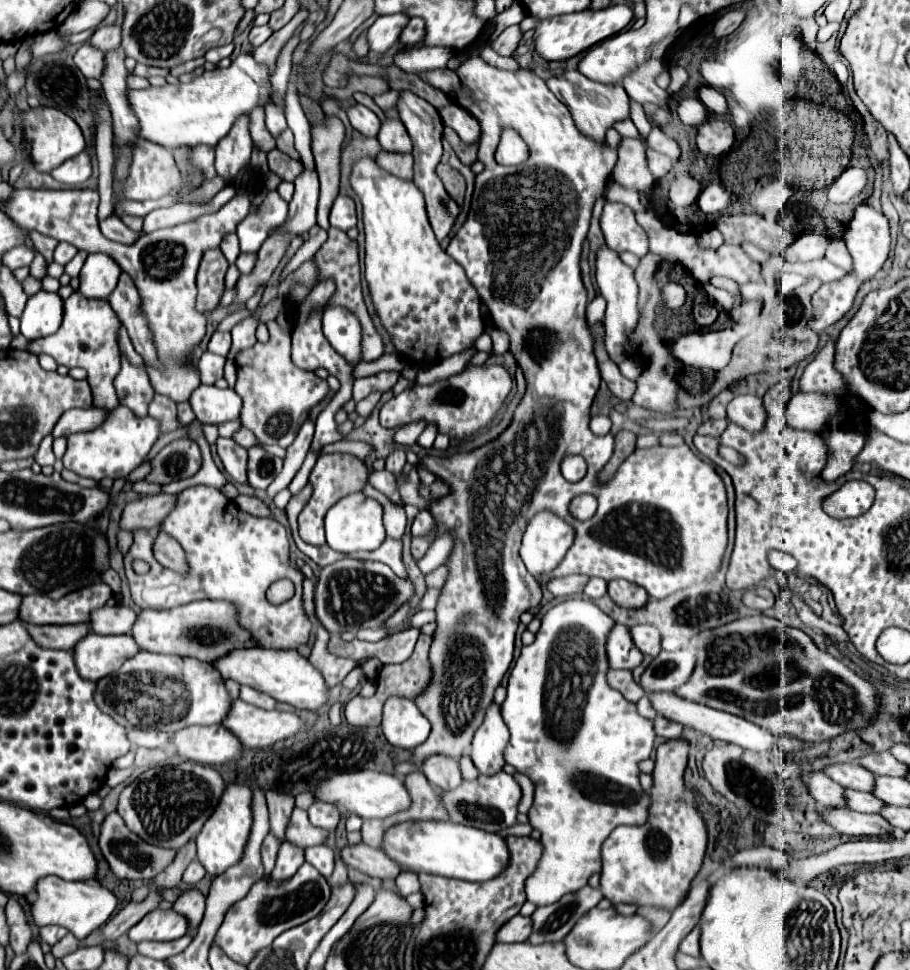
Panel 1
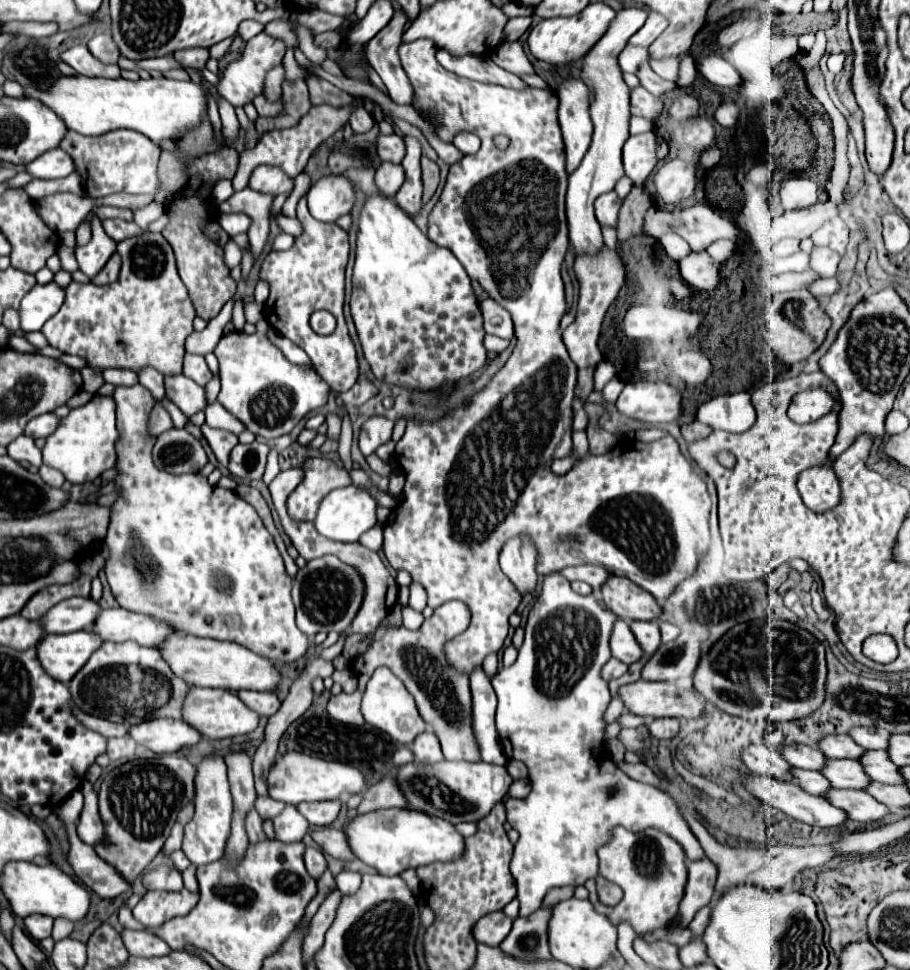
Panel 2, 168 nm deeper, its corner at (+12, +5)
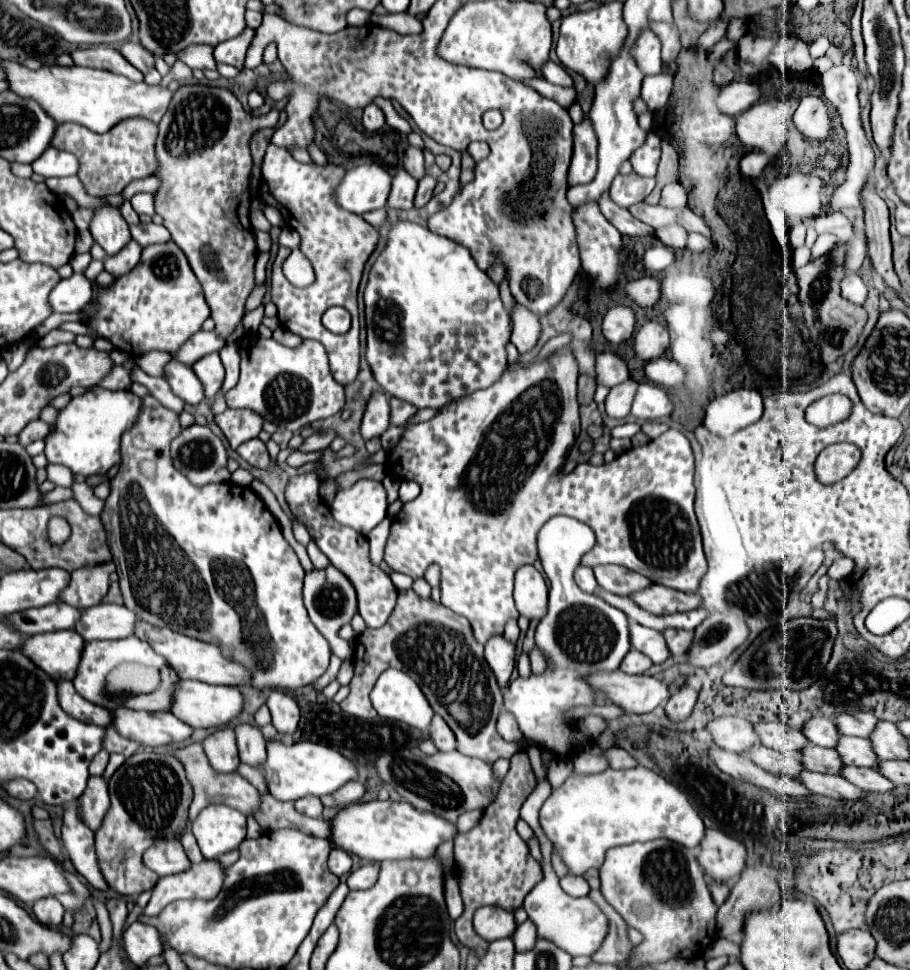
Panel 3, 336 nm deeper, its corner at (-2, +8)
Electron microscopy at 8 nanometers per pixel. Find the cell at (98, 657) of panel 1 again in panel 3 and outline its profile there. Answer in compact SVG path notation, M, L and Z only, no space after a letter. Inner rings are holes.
M76 630L36 634L24 642L22 650L54 680L72 680L80 664L84 638L78 636Z

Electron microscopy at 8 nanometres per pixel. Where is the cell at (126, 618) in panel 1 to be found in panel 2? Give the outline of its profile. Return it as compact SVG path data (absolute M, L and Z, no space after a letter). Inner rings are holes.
M70 597L54 605L44 617L38 619L38 623L44 633L72 633L90 629L100 611L100 605L92 599Z

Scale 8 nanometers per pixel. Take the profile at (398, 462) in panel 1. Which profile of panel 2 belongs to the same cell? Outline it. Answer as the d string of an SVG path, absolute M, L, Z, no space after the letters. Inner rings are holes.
M372 415L364 421L358 435L358 445L362 455L374 453L382 443L386 443L392 437L392 421L382 415Z

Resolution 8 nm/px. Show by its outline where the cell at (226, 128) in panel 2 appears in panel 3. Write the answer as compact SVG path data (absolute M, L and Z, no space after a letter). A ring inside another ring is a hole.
M192 46L192 48L184 48L184 52L176 54L178 60L182 60L186 66L190 68L198 68L198 70L216 70L216 62L212 60L212 46Z

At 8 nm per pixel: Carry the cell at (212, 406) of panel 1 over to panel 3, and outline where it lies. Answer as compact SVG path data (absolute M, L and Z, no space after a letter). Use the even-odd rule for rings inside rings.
M170 360L166 366L164 378L168 380L172 392L180 396L186 404L200 404L204 400L204 386L200 384L198 376L192 372L190 366Z

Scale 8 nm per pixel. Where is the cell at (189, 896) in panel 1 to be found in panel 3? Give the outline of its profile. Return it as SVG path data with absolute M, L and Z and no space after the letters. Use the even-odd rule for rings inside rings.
M164 840L162 844L148 848L144 854L144 864L160 878L180 874L190 868L190 860L178 840Z

